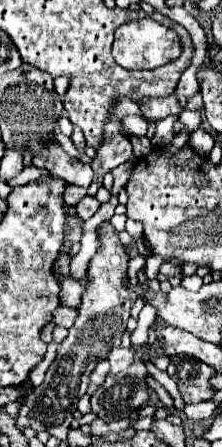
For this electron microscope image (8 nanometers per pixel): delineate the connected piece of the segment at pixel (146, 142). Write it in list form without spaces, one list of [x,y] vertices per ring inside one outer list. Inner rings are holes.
[[[132,137],[130,139],[133,152],[136,158],[141,158],[143,156],[147,156],[153,149],[150,140],[147,137]]]

